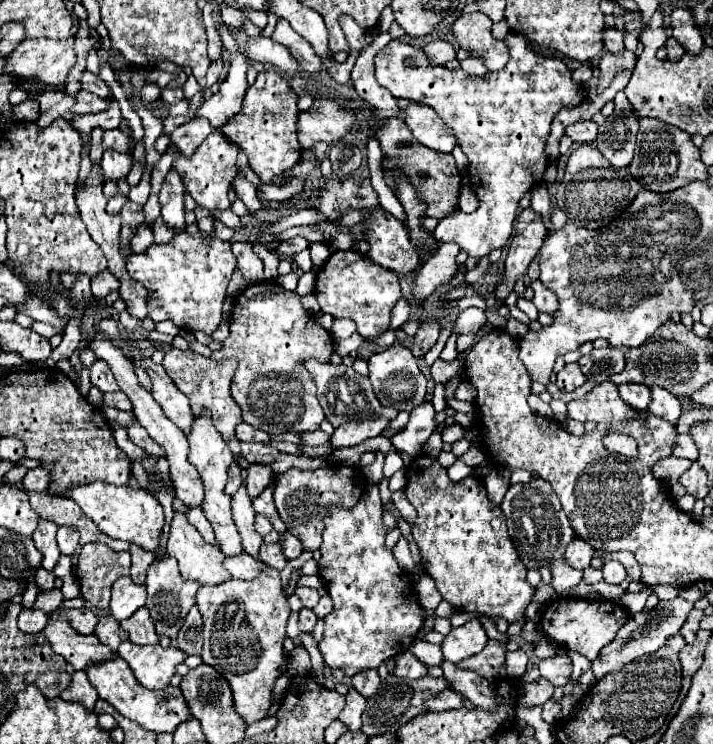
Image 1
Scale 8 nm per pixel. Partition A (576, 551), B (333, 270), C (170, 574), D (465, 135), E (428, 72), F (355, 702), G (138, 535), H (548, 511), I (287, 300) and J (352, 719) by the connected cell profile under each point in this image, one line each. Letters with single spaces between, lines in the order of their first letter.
A
B
C
D E
F J
G
H
I

